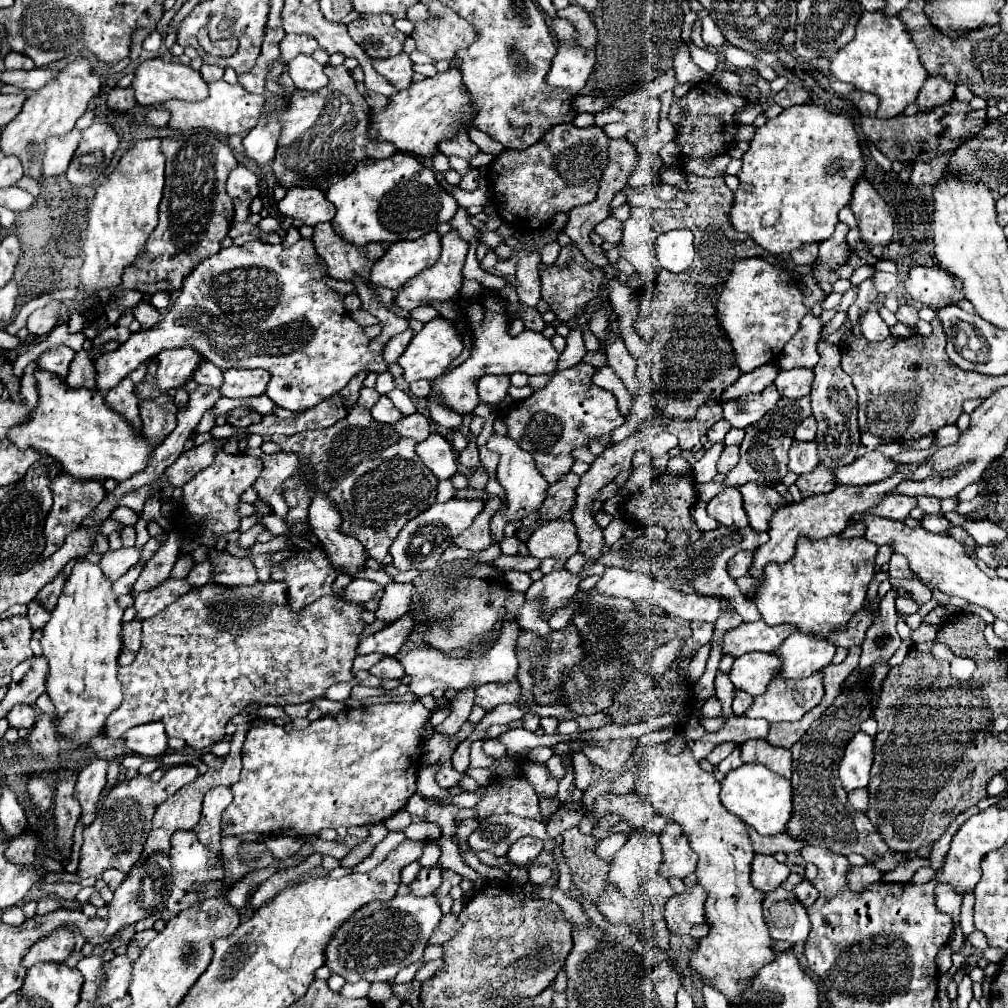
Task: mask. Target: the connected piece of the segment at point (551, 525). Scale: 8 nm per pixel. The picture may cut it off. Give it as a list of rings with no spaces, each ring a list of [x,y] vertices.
[[[556,519],[544,521],[526,541],[528,553],[534,557],[556,557],[566,561],[568,555],[578,551],[578,537],[572,521]]]

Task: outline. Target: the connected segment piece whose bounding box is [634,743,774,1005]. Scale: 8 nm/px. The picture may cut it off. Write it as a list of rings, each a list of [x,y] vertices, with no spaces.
[[[662,743],[650,745],[642,749],[642,765],[644,769],[634,785],[634,793],[644,797],[650,813],[682,825],[692,851],[698,853],[698,883],[708,893],[706,923],[710,923],[710,935],[700,939],[690,965],[704,981],[714,981],[730,1003],[738,1005],[742,1001],[742,985],[762,965],[774,959],[774,939],[768,937],[768,925],[762,919],[764,893],[750,881],[754,849],[748,837],[748,827],[742,819],[724,809],[718,797],[720,783],[712,773],[706,773],[698,761],[694,761],[690,751],[668,755]]]

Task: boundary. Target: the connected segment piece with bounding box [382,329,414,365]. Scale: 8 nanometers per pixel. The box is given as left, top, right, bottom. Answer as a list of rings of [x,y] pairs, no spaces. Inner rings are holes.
[[[406,329],[404,333],[400,333],[400,335],[394,335],[394,337],[392,337],[392,339],[390,339],[390,341],[384,345],[384,351],[382,351],[382,355],[384,355],[384,359],[386,359],[386,363],[388,363],[388,365],[398,361],[398,357],[404,353],[406,345],[410,343],[412,335],[414,335],[414,331],[412,331],[412,329]]]

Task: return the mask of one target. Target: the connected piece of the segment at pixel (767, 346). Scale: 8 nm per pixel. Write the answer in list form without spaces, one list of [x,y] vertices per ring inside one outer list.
[[[740,259],[724,283],[716,303],[720,323],[732,343],[736,365],[748,373],[782,353],[782,347],[798,331],[800,321],[808,315],[800,285],[784,271],[764,259]]]

